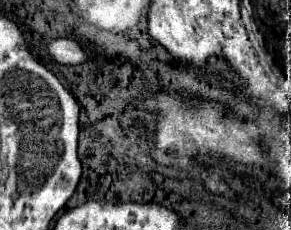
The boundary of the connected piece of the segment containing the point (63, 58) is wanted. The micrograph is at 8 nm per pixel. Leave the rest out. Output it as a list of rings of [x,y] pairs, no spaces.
[[[54,38],[46,44],[46,54],[50,58],[54,58],[56,62],[60,64],[82,64],[88,54],[74,42],[74,40],[68,40],[68,38]]]

